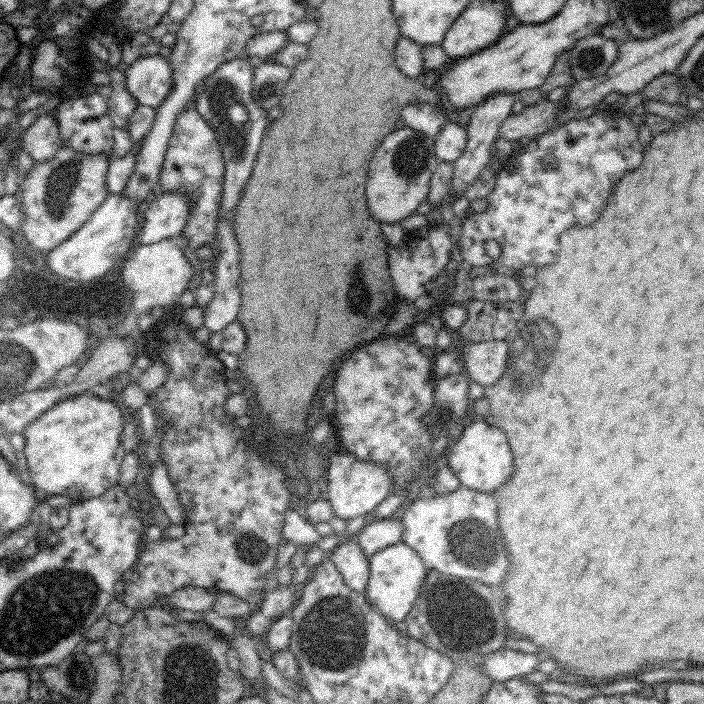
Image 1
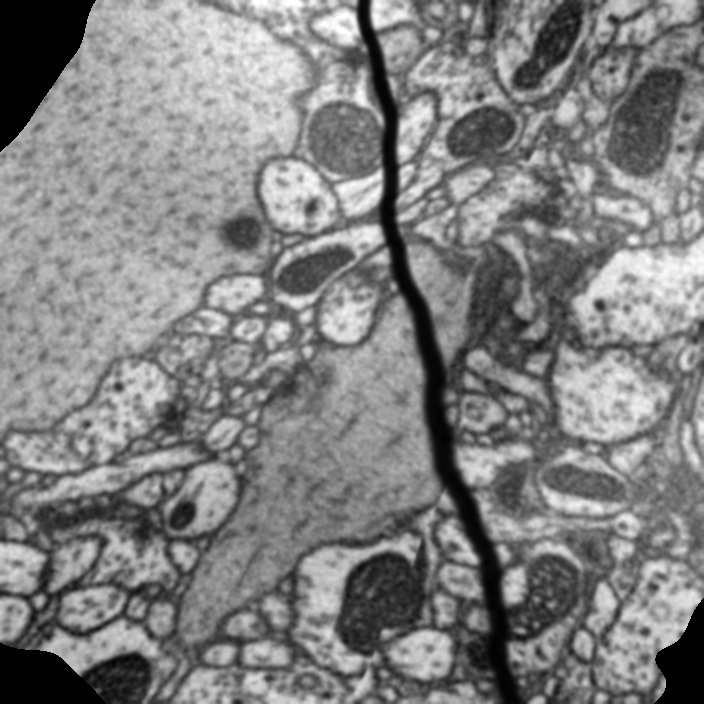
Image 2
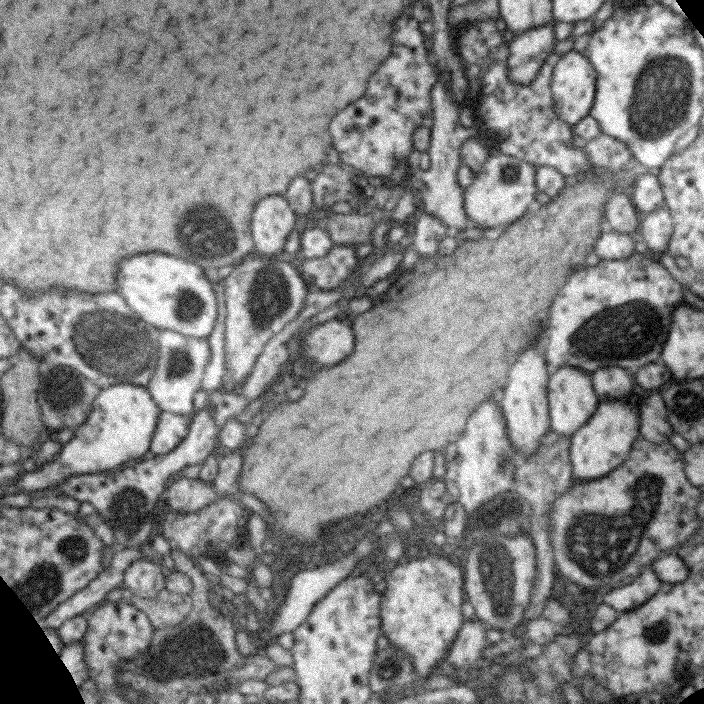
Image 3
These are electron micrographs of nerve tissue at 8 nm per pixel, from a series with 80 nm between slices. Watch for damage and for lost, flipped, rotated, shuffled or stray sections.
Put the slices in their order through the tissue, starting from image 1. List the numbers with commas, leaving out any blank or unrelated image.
1, 2, 3

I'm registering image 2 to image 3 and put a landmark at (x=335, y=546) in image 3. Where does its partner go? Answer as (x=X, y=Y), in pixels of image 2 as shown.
(x=521, y=295)

